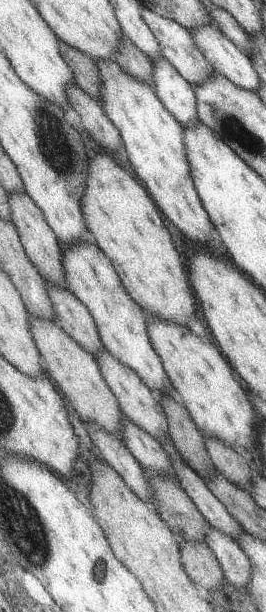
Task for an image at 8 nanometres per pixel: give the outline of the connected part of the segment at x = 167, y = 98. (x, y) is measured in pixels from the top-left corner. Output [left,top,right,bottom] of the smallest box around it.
[151,58,200,126]

